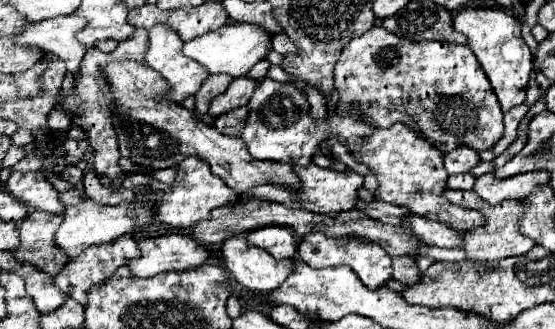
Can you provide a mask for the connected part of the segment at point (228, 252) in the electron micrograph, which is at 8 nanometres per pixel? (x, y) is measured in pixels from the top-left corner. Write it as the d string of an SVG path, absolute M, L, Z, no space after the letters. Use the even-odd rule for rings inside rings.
M244 234L222 242L222 260L238 284L258 294L276 290L292 270L292 260L274 260L266 250L252 248Z

